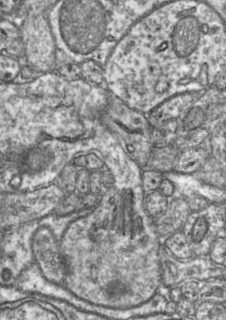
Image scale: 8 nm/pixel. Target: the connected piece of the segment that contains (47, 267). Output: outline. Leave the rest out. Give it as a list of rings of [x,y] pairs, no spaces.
[[[47,227],[37,229],[32,240],[34,262],[43,276],[50,282],[64,284],[66,265],[59,249],[59,243]]]

